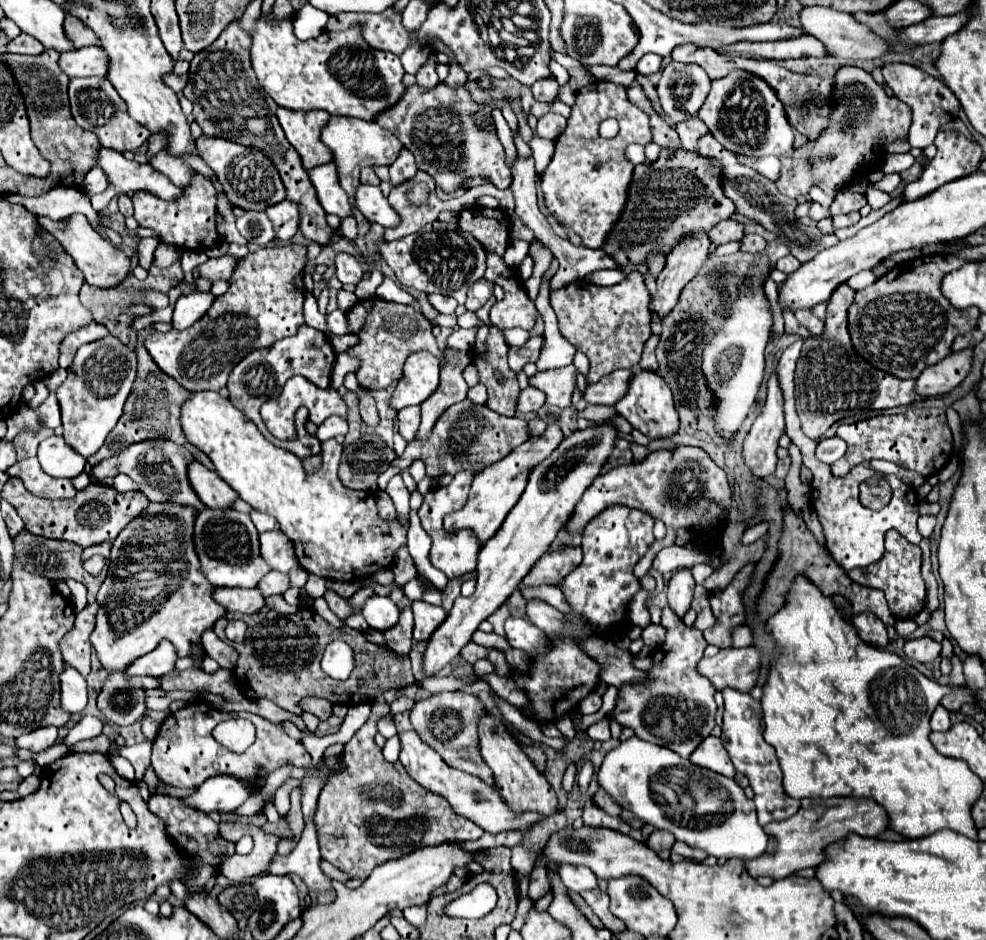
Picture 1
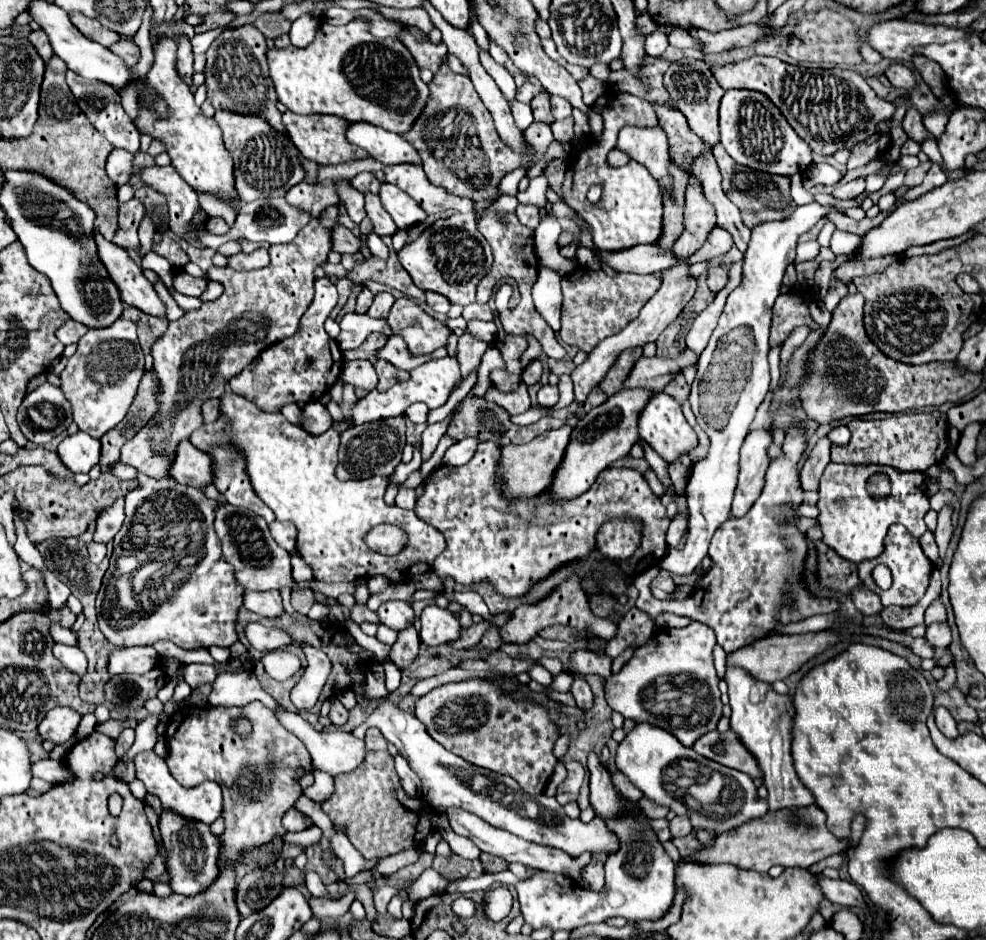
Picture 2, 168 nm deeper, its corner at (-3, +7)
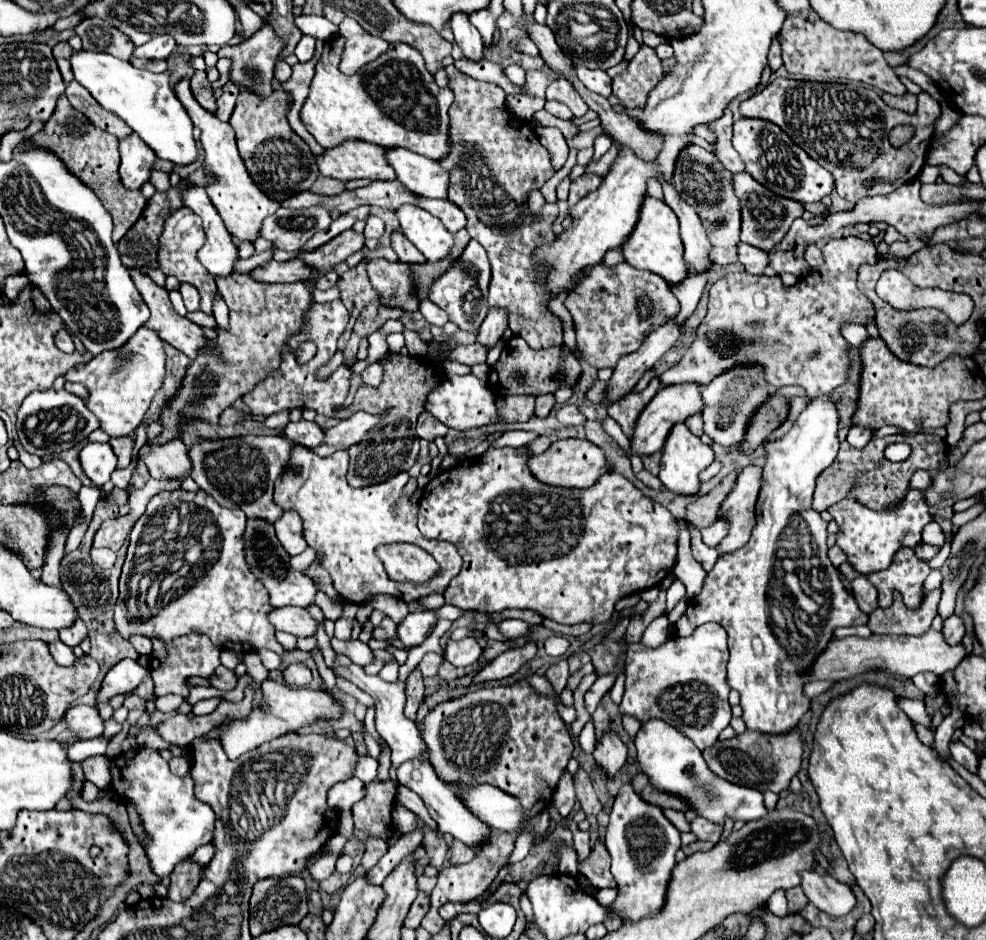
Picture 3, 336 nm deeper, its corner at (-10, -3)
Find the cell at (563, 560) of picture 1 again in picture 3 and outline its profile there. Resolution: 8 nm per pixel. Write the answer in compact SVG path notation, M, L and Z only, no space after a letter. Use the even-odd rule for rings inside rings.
M526 644L524 648L504 652L504 654L500 654L498 658L494 658L486 668L482 668L480 672L476 672L474 678L472 678L472 684L508 678L508 676L512 676L514 672L518 672L518 668L520 668L524 662L532 660L534 656L536 656L536 646L534 646L534 644Z

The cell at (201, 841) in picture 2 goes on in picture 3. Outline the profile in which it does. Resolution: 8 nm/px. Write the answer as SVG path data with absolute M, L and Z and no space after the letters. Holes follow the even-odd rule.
M190 860L180 862L170 876L168 900L184 902L196 888L196 882L200 882L200 872L202 872L202 866L198 866L198 864L194 864Z

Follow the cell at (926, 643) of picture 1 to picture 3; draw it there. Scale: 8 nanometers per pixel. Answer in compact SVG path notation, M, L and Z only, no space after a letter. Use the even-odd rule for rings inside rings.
M950 616L944 620L944 628L942 628L944 636L948 638L948 642L960 642L966 634L966 628L964 628L964 620L960 616Z

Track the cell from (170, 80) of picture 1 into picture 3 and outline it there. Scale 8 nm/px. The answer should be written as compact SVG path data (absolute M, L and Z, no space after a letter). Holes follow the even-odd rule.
M194 72L192 80L190 80L190 88L192 88L192 94L198 100L198 104L204 110L208 110L210 114L216 114L218 106L216 106L216 98L214 98L212 84L206 78L206 72Z

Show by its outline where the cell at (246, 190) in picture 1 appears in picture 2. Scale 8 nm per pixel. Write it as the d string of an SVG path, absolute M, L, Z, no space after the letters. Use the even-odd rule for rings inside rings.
M215 112L215 122L223 132L223 144L233 158L235 188L243 202L261 198L283 198L289 188L303 180L303 168L295 144L281 132L269 128L257 116L237 116L237 112Z

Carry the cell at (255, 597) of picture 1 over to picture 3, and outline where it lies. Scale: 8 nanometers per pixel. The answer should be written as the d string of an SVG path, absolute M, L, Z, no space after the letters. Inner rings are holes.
M274 608L270 614L270 622L274 624L276 630L284 630L294 634L296 638L310 638L316 636L318 622L308 614L304 608Z

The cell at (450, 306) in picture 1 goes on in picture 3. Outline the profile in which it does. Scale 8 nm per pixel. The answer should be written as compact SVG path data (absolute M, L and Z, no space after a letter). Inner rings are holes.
M422 300L420 302L420 314L426 318L428 324L434 324L434 326L444 326L448 322L448 314L444 314L444 310L440 310L430 300Z

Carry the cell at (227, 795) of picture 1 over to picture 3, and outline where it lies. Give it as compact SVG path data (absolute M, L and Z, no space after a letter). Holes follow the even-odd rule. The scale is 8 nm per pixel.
M134 748L128 752L118 752L114 756L106 754L110 760L110 788L130 806L134 806L146 840L142 842L150 870L158 878L168 878L174 866L186 860L198 846L204 846L212 840L212 826L216 816L212 808L194 798L192 776L184 778L170 772L168 762L154 748Z

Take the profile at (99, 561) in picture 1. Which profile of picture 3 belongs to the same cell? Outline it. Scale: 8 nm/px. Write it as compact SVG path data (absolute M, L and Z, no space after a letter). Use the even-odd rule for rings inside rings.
M92 548L92 560L94 560L94 564L98 564L102 568L112 568L116 562L116 554L106 548L100 548L100 550Z

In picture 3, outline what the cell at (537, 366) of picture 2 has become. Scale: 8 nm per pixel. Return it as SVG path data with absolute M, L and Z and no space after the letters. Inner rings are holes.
M548 394L538 396L538 398L536 398L536 416L538 416L538 418L546 418L546 416L552 412L554 406L556 406L554 396L548 396Z

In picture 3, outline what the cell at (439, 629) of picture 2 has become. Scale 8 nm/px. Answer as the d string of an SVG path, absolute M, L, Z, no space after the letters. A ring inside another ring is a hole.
M464 638L460 642L448 640L446 660L452 662L454 666L460 666L460 668L472 666L472 664L476 664L480 660L480 656L482 656L482 648L476 642L476 638Z

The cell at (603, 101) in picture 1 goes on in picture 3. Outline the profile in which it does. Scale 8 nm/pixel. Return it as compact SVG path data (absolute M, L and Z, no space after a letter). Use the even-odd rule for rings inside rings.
M652 196L646 198L644 210L640 212L640 222L636 224L632 238L628 238L628 246L624 246L622 254L626 256L626 262L632 264L634 268L654 272L662 276L670 286L678 286L688 278L688 264L682 258L684 246L680 240L678 218L670 210L670 206L666 206L662 200L656 200Z

